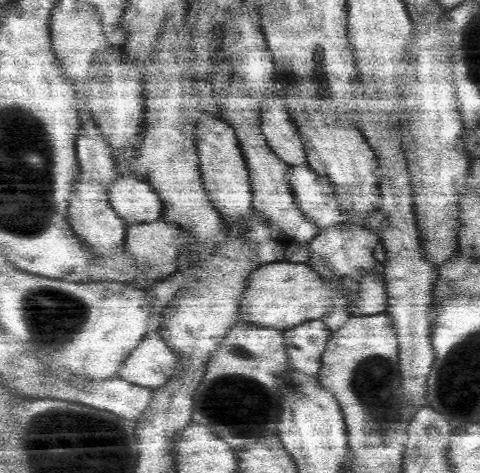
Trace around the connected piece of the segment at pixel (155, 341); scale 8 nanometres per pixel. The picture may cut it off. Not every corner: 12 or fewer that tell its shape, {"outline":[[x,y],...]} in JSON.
{"outline":[[158,334],[145,336],[117,377],[151,389],[180,361]]}

